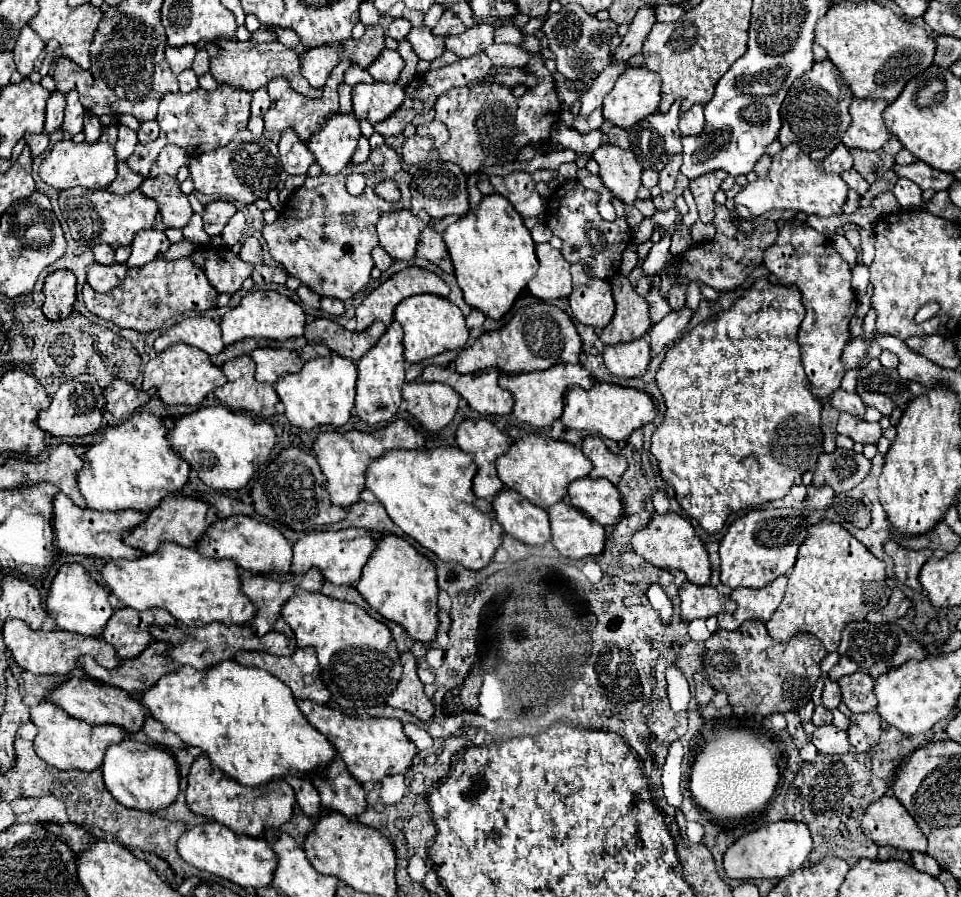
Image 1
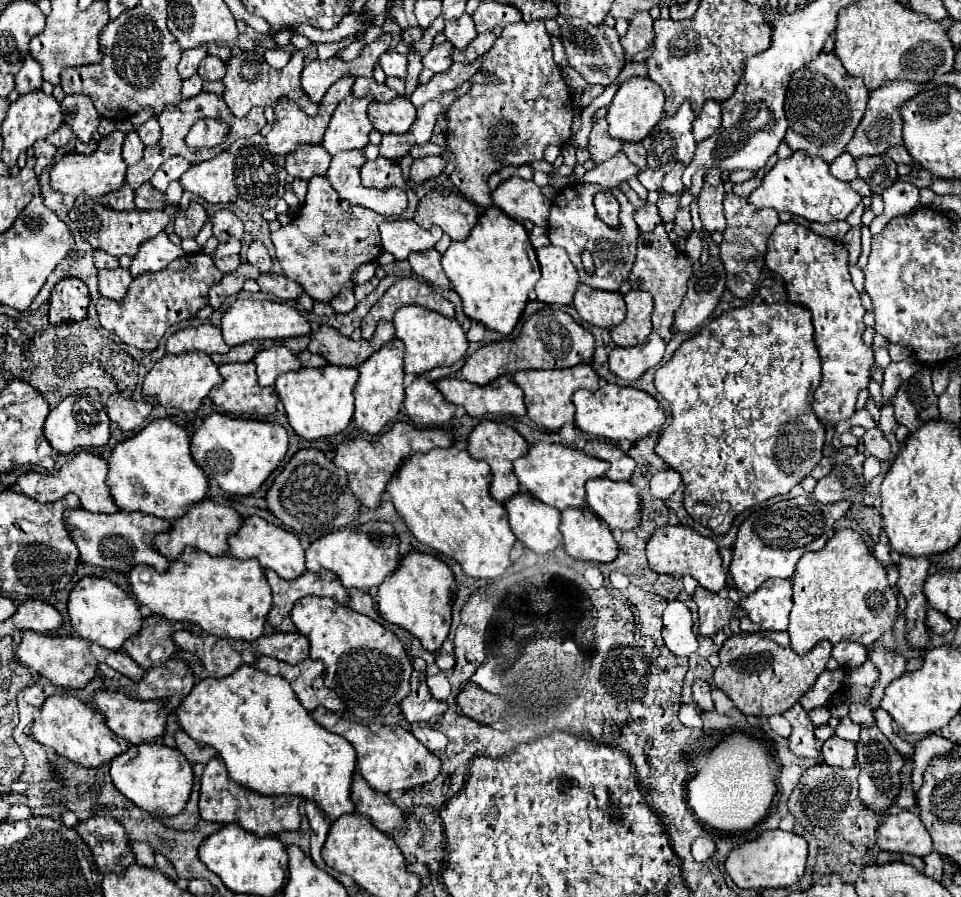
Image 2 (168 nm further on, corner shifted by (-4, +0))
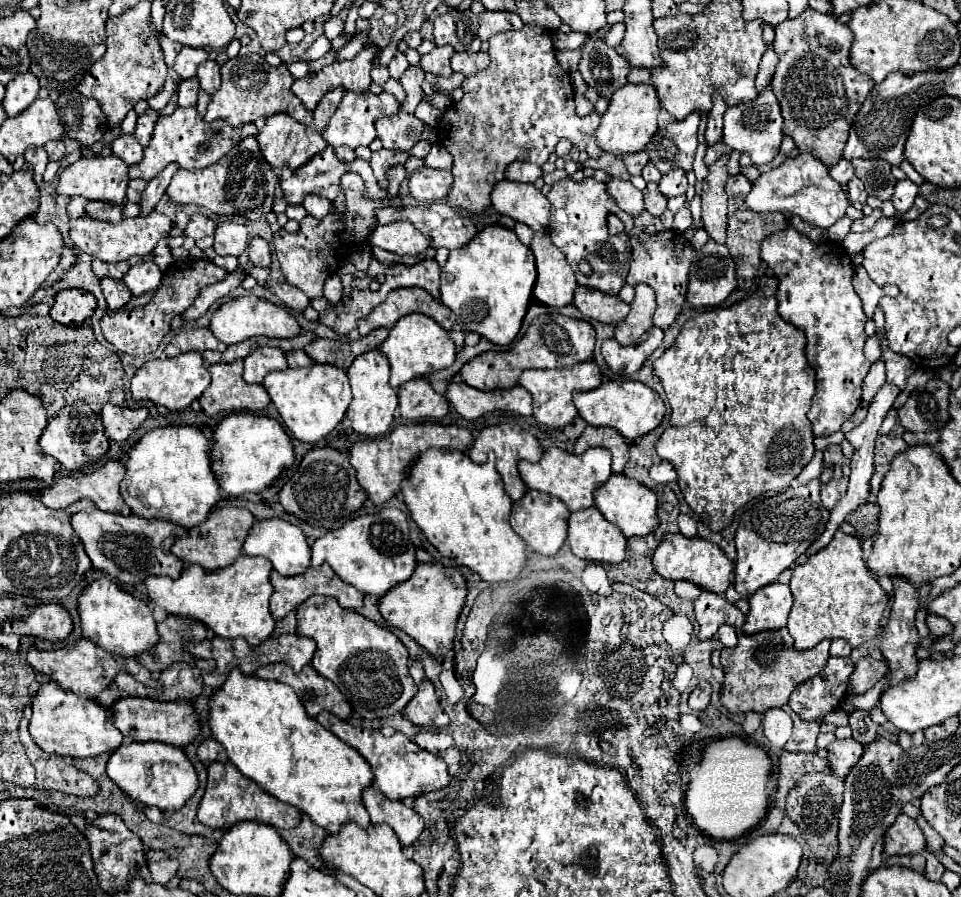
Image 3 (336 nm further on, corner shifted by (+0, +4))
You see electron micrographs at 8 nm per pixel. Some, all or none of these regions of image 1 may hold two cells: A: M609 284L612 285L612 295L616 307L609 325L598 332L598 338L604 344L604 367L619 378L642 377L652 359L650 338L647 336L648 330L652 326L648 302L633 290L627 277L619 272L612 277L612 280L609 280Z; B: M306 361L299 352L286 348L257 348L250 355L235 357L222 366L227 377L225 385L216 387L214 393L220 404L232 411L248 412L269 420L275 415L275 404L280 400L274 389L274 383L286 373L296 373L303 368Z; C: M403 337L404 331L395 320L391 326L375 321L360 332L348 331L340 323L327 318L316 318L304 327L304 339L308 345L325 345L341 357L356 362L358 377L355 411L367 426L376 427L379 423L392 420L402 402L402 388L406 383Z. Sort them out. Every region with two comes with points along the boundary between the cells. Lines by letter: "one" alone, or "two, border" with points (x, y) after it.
A: two, border (646, 335), (628, 342), (604, 346)
B: two, border (250, 355), (255, 366), (254, 377), (258, 381), (271, 382), (273, 384)
C: two, border (388, 326), (379, 340), (355, 361)

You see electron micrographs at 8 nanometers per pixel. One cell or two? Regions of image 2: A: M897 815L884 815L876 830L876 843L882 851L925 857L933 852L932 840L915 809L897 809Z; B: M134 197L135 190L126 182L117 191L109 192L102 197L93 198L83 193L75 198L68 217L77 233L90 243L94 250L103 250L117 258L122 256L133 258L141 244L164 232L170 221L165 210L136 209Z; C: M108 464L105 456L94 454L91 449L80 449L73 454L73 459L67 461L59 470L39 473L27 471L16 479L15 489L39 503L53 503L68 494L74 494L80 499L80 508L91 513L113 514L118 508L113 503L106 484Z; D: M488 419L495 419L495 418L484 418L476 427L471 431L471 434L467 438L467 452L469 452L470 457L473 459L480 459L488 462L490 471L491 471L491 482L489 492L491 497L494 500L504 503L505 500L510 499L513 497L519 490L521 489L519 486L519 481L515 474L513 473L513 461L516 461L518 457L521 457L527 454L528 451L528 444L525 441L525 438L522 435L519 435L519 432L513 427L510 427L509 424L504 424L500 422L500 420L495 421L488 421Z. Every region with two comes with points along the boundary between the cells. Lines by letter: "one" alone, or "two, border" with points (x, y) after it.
A: one
B: two, border (98, 198), (99, 202), (110, 208), (118, 210), (135, 208)
C: one
D: one

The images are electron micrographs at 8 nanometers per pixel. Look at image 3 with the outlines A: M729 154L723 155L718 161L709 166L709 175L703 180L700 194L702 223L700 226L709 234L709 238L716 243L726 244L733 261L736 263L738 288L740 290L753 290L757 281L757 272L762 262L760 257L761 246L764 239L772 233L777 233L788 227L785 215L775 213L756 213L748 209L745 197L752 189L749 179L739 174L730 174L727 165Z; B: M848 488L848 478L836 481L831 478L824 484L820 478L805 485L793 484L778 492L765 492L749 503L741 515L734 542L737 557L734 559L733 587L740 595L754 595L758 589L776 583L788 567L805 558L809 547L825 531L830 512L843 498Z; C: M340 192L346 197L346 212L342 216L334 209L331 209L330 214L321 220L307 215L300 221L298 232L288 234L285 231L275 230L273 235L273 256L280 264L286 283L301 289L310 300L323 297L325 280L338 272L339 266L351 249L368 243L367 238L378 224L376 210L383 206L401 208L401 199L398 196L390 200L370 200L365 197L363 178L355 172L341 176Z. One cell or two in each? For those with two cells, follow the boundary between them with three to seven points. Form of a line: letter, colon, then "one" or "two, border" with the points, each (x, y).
A: two, border (731, 175), (726, 179), (724, 185), (727, 195), (726, 243)
B: two, border (823, 483), (820, 486), (819, 498), (829, 512)
C: one

